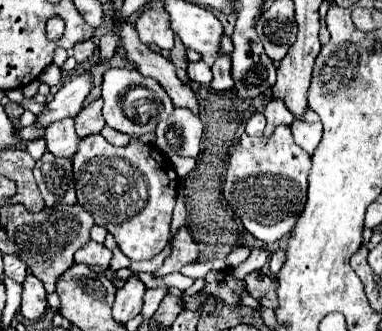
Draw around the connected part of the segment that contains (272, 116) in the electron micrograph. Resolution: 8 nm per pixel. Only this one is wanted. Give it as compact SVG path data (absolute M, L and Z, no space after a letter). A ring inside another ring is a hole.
M279 99L269 101L269 105L265 107L265 117L267 117L267 127L263 137L269 137L277 125L289 125L293 121L293 115L289 113L289 109L285 109L285 105Z

